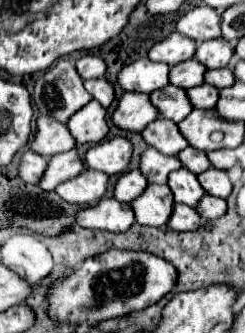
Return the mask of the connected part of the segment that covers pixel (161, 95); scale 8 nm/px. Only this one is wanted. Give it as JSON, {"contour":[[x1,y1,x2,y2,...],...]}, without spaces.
{"contour":[[169,84,167,88,151,92,151,102,155,104,155,108,159,110,159,114,163,118,175,120,177,124,181,120,185,120,189,116,189,112,193,110,193,104,187,96,187,90,177,88,173,84]]}

